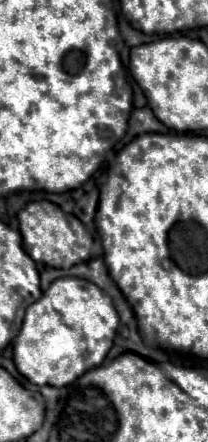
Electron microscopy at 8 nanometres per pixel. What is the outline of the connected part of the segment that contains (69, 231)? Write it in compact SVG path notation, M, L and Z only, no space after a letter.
M48 200L30 202L18 214L18 222L24 248L38 264L46 264L52 268L70 268L91 258L92 237L84 224L75 216L62 212L56 204Z

